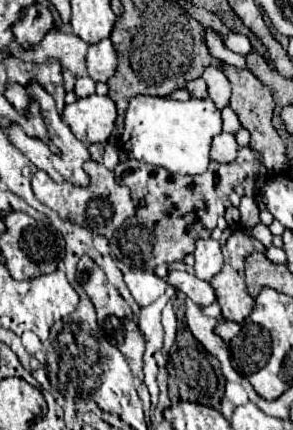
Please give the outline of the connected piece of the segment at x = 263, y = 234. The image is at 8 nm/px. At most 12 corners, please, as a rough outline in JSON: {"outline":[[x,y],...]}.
{"outline":[[264,224],[248,228],[266,248],[272,246],[272,232]]}

